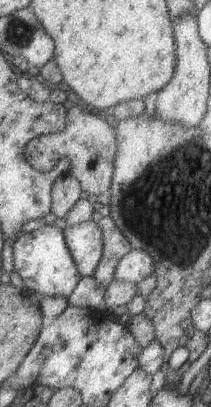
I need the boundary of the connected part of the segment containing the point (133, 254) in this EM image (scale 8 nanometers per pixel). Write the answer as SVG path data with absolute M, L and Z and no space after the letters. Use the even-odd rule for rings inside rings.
M132 249L120 259L113 277L117 281L138 284L154 272L152 257L143 250Z

